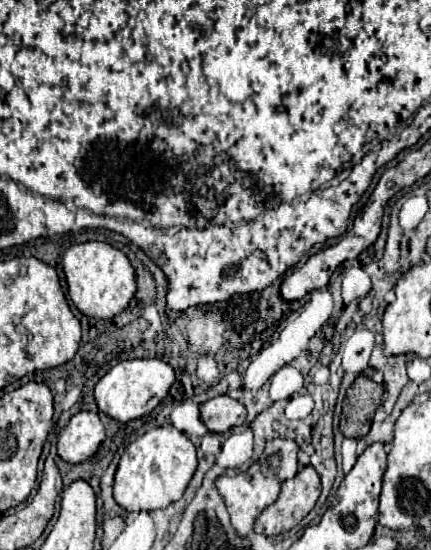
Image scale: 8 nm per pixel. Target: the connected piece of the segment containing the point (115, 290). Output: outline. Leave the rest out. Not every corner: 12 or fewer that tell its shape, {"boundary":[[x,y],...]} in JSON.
{"boundary":[[69,246],[63,270],[73,304],[113,318],[137,292],[121,250]]}

